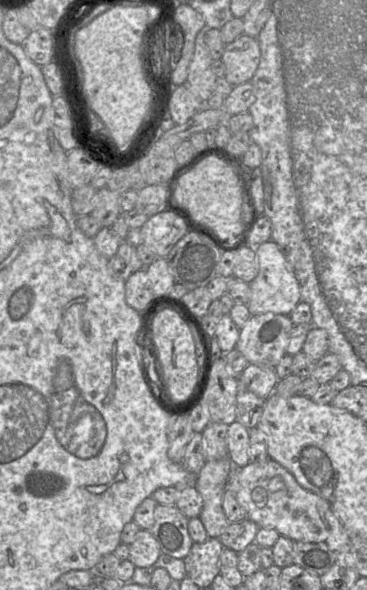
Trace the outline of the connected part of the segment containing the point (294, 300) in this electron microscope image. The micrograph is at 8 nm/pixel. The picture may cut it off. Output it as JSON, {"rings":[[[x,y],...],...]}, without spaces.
{"rings":[[[271,240],[255,247],[255,252],[258,260],[258,273],[249,283],[250,300],[247,305],[251,315],[266,313],[290,315],[296,305],[301,302],[300,287],[283,253]]]}

